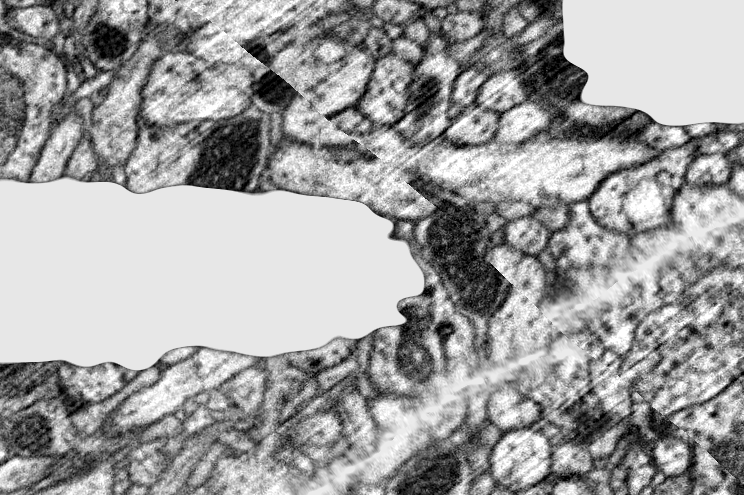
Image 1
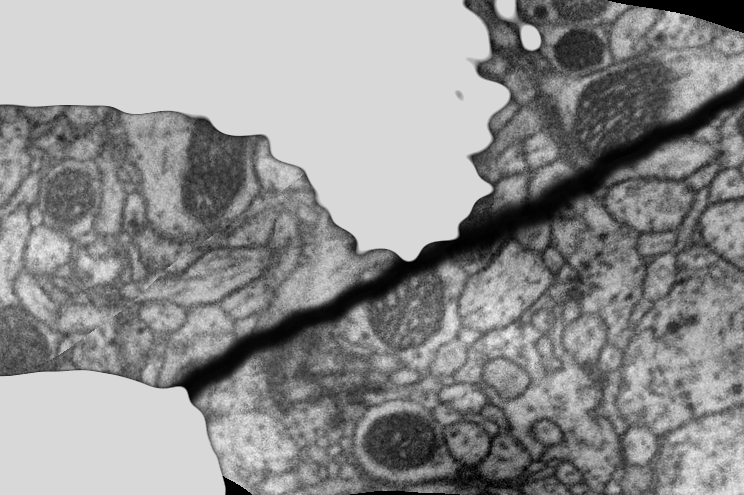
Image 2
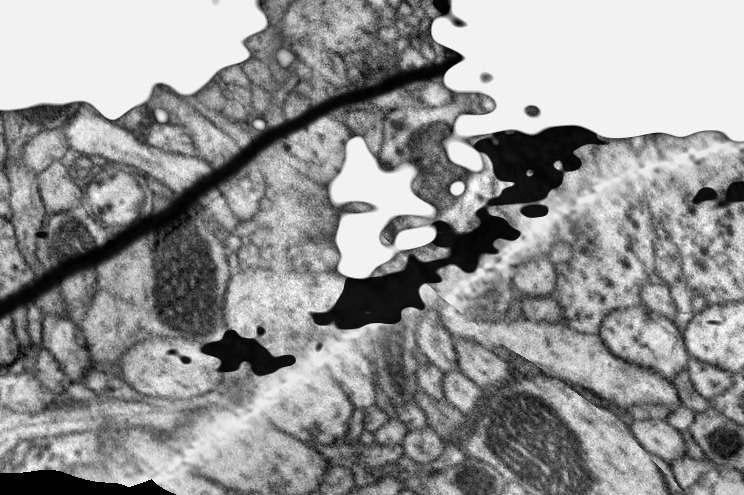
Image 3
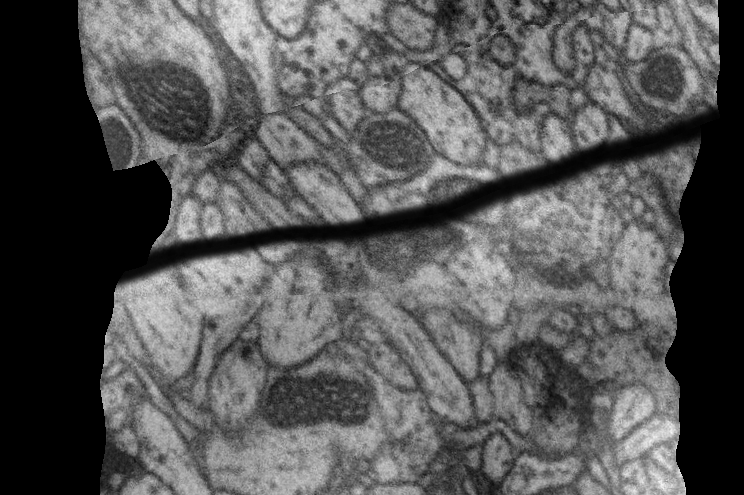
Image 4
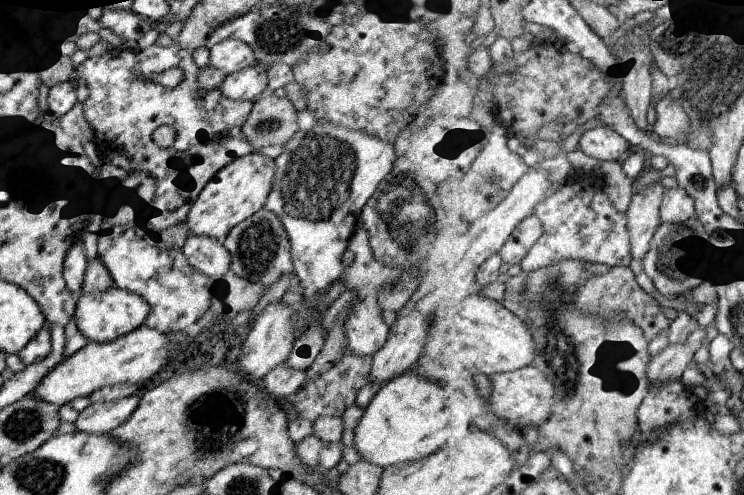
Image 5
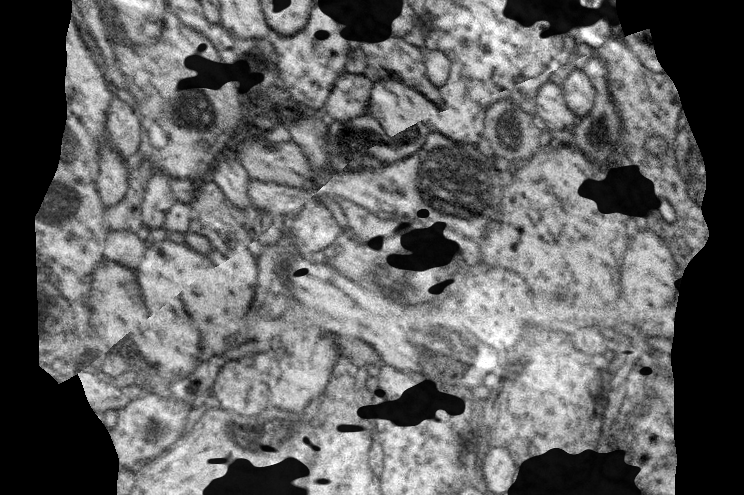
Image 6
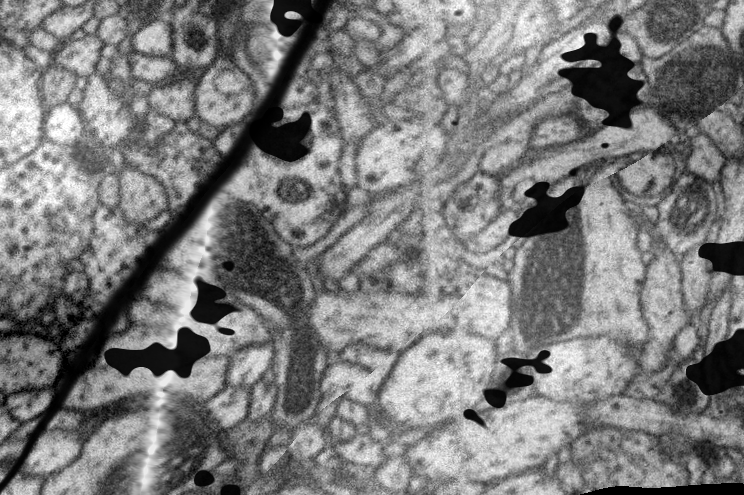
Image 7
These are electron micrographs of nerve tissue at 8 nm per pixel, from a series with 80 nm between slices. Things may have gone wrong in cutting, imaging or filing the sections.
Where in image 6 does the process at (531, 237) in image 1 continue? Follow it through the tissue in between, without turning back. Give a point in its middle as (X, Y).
(349, 96)

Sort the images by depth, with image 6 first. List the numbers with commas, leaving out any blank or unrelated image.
6, 5, 4, 2, 3, 7, 1

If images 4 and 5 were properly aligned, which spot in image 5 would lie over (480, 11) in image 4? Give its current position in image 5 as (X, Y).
(117, 122)

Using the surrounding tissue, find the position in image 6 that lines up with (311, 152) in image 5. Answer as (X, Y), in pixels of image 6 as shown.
(481, 175)

